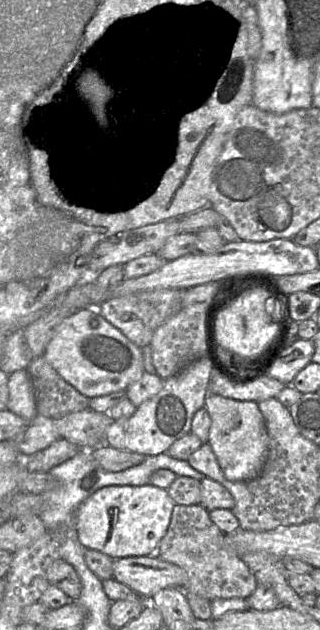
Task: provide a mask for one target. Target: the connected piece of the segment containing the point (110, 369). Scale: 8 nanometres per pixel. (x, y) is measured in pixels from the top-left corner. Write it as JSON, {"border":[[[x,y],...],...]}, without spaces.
{"border":[[[80,309],[66,318],[46,345],[43,356],[55,371],[88,398],[125,390],[144,373],[141,348],[93,309]]]}

